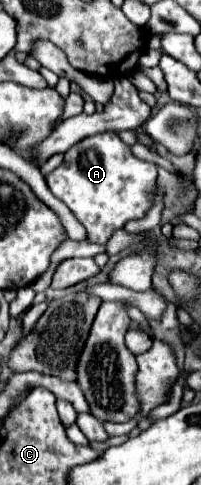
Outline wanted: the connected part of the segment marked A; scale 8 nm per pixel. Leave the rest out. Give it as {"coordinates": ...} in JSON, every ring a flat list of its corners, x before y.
{"coordinates":[[100,133,94,137,86,137,84,141,74,145,74,149,68,149,64,155,64,163,46,175,46,183,54,197,66,203,68,209,78,217,78,221,88,231,88,239,94,243,106,243,110,239,110,233,122,229,128,219,144,217,150,209,152,199,148,193,156,183,156,165,152,161,138,159,116,133]]}

